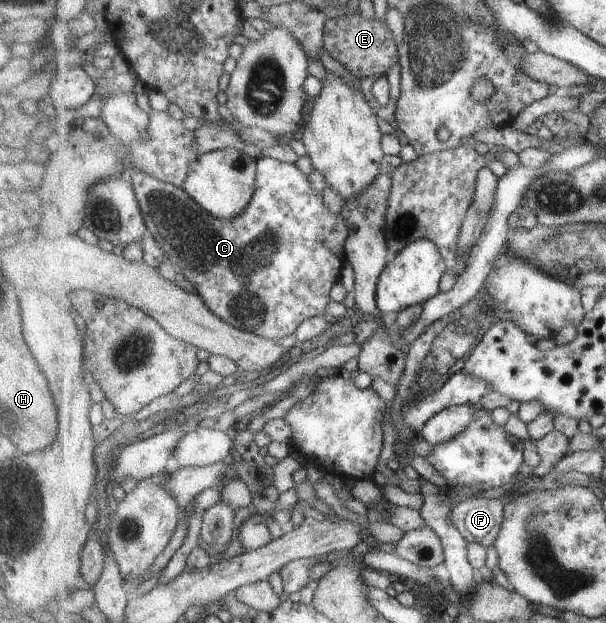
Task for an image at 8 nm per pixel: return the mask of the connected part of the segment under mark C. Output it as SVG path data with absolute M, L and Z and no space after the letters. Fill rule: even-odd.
M264 156L257 159L256 189L251 204L235 218L228 219L208 213L183 187L138 170L127 157L122 159L122 167L135 187L146 229L152 229L152 235L164 247L164 258L177 268L180 279L189 281L190 291L200 295L218 317L238 329L279 340L294 334L308 318L325 315L331 302L330 289L340 279L346 261L345 243L354 226L341 213L334 215L324 205L321 194L312 191L307 175L296 165Z

